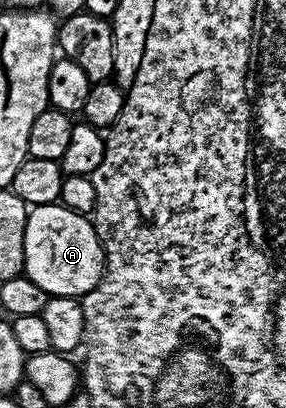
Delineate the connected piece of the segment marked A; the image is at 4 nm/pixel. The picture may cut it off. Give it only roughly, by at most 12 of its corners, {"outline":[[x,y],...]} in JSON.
{"outline":[[36,205],[24,227],[25,276],[81,299],[104,272],[89,216]]}

